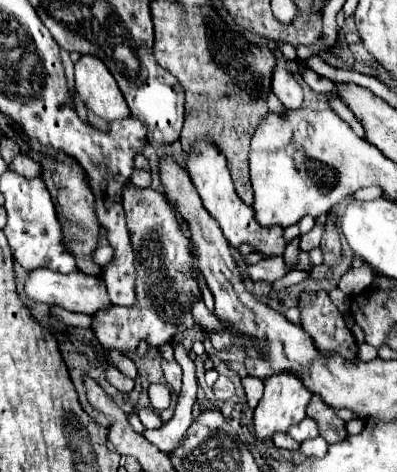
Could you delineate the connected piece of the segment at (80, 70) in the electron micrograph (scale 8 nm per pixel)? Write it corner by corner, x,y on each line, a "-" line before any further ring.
81,55
75,63
75,87
85,105
101,119
111,123
129,115
129,107
125,107
125,99
121,99
117,81
101,59

